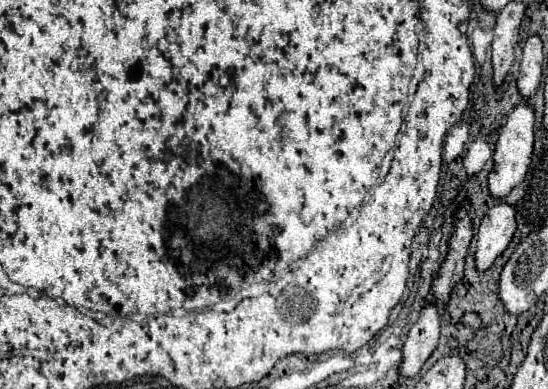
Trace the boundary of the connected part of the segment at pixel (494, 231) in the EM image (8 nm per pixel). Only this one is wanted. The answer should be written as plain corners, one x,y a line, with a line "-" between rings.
500,202
488,210
478,228
476,268
486,270
500,256
516,232
516,208

